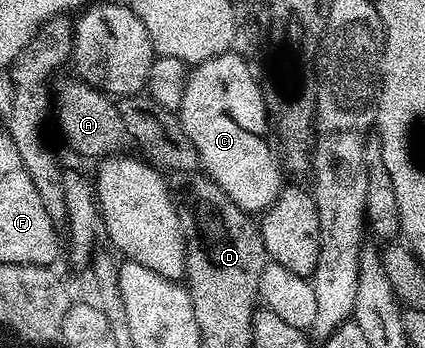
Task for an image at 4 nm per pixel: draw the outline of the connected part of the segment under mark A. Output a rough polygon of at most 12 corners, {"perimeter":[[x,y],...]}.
{"perimeter":[[78,77],[53,86],[53,114],[79,154],[114,155],[127,129],[112,95]]}

